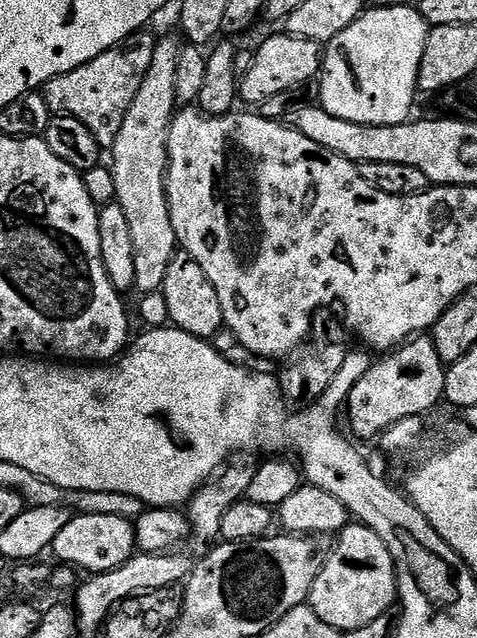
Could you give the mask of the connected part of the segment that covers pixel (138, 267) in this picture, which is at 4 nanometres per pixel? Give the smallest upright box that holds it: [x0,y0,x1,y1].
[111,39,182,295]

